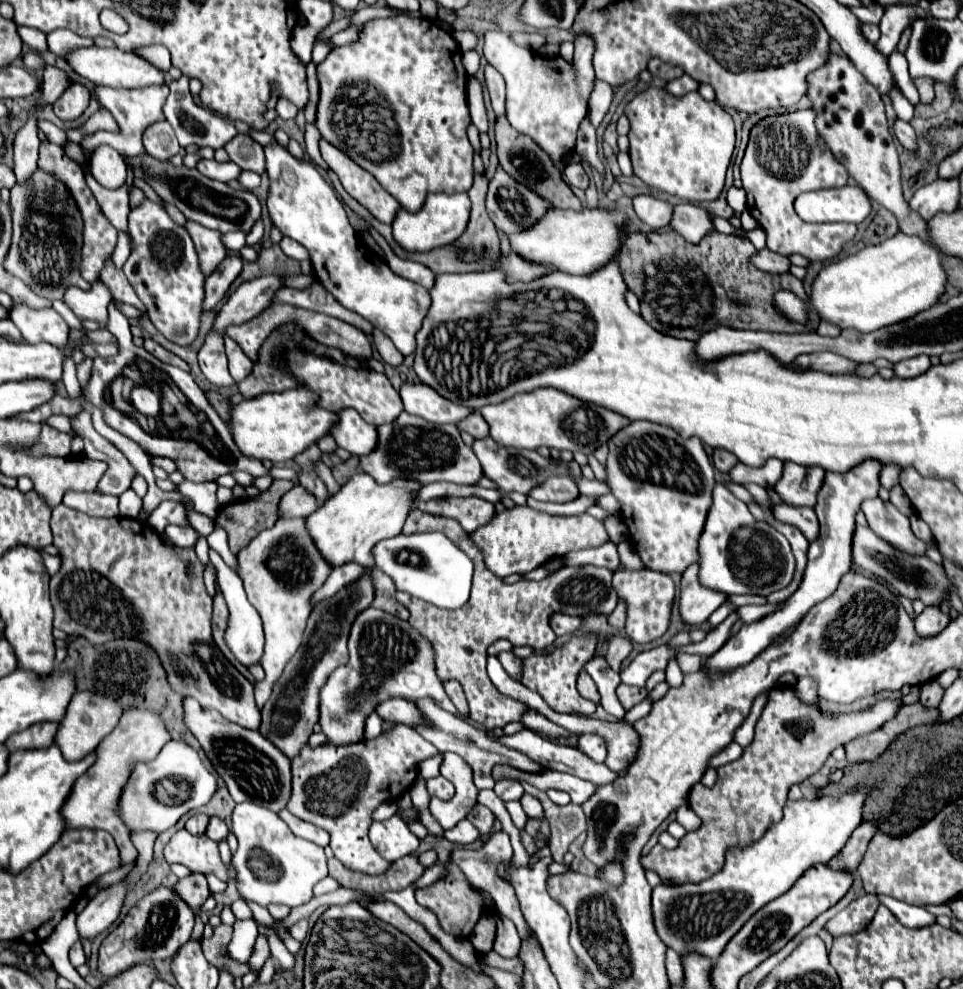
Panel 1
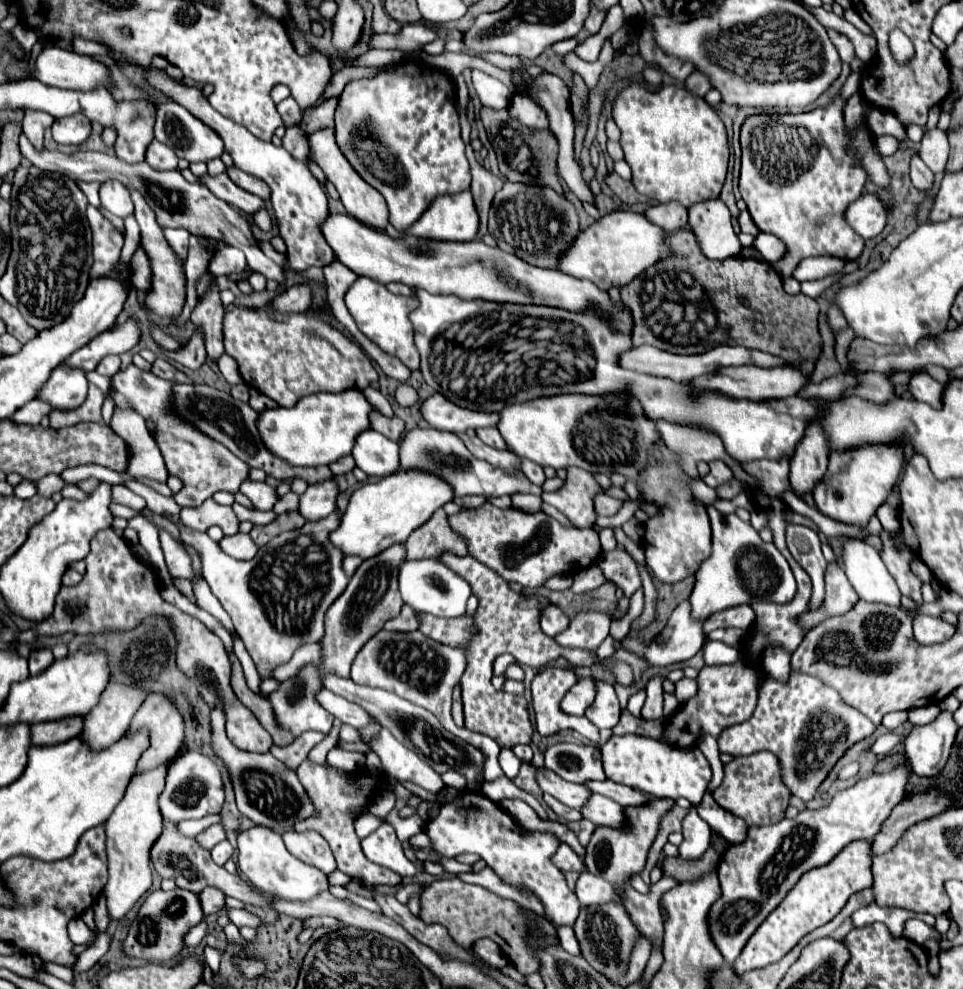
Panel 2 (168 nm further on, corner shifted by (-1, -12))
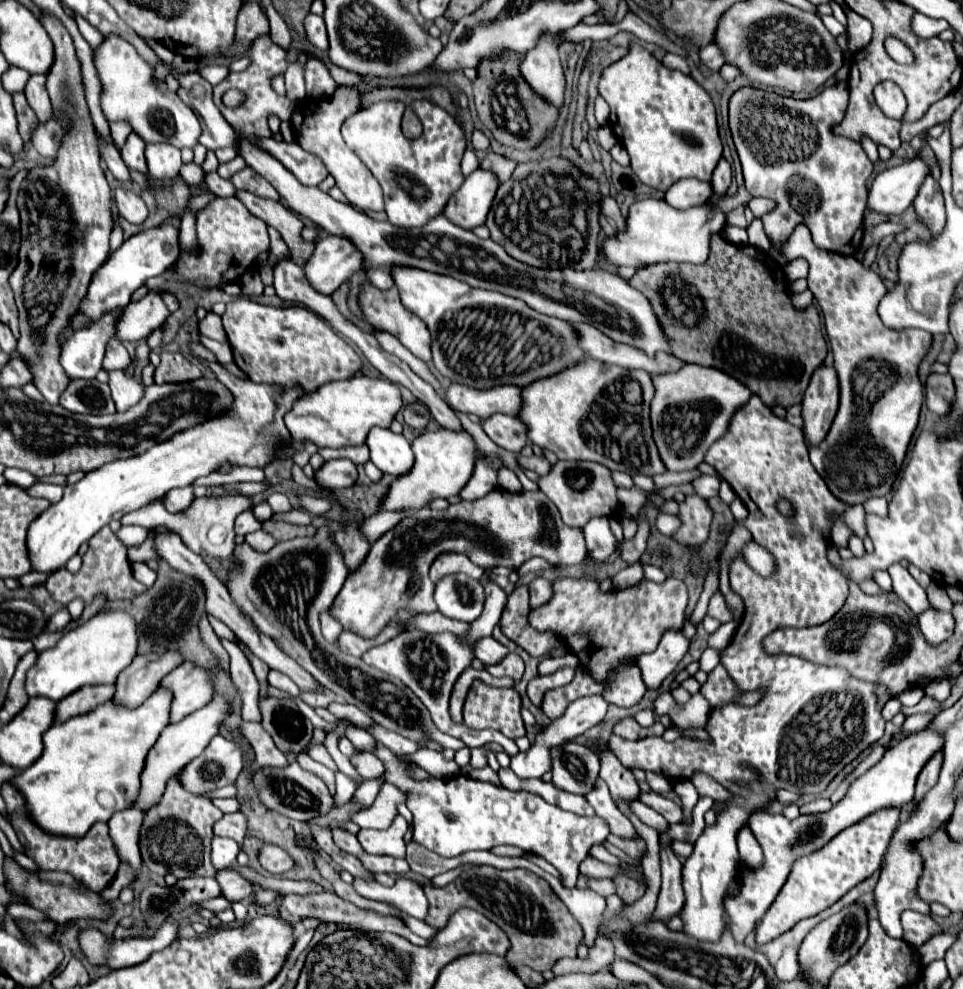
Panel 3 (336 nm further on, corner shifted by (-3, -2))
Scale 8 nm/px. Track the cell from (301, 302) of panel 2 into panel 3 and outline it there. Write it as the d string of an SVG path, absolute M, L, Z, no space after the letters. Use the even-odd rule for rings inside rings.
M330 235L316 243L314 253L308 259L306 277L318 293L330 295L360 267L360 253L346 239Z

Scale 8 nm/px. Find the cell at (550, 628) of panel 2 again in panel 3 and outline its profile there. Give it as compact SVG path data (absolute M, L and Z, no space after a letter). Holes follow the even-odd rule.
M536 577L530 583L530 607L536 609L540 605L546 605L552 599L552 583L544 577Z

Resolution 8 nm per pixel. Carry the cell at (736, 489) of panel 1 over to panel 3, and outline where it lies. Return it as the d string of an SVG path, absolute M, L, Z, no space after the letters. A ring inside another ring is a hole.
M586 359L544 381L522 389L518 419L526 427L530 443L552 451L558 459L594 461L628 475L662 475L664 461L652 441L650 401L654 385L650 373L628 371L618 365ZM650 467L650 473L646 473Z

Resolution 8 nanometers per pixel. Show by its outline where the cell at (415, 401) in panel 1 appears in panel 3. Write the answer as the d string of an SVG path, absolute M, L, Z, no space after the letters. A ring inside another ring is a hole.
M452 383L446 391L446 403L460 413L474 413L480 419L488 419L494 413L516 415L520 407L520 389L504 385L488 391L476 391L458 383Z

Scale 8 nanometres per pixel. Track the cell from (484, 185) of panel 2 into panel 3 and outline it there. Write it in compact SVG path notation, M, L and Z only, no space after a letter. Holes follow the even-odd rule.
M490 153L490 155L488 155L488 157L486 157L482 163L480 163L480 169L496 173L496 177L498 177L498 183L504 183L504 181L508 181L508 177L512 175L514 167L516 167L516 163L514 163L514 161L510 161L510 159L504 159L502 155L496 155L496 153Z

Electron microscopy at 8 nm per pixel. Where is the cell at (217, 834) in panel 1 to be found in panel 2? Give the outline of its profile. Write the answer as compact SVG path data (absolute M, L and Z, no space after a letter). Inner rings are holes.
M222 841L222 843L218 843L218 845L212 849L212 859L214 859L216 865L224 865L224 863L232 857L232 853L234 853L232 845L230 845L228 841Z

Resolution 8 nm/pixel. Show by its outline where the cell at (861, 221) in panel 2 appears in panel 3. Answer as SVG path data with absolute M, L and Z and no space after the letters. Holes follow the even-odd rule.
M920 157L878 173L868 189L868 209L890 217L900 215L912 205L918 187L928 173L930 169Z

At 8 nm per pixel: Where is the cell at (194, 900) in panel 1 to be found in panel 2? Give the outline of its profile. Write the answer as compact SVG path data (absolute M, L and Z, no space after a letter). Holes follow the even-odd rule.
M206 887L206 891L200 893L200 899L202 899L204 915L218 913L220 909L226 907L226 895L222 891L218 891L216 887Z

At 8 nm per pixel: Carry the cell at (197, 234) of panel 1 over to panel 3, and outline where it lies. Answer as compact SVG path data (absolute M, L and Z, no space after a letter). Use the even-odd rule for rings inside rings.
M208 311L208 315L198 321L198 329L204 337L210 337L214 341L228 341L226 333L224 333L224 327L222 327L220 315L216 315L212 311Z

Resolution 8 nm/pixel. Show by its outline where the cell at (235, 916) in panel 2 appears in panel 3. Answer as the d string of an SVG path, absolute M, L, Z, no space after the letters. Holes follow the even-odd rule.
M216 897L216 899L210 899L208 903L202 903L202 907L204 907L204 909L210 909L210 911L214 911L214 913L218 913L218 911L232 909L232 903L226 901L224 897Z

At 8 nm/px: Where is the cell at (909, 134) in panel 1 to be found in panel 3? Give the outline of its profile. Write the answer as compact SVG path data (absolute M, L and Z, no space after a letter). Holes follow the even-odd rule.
M928 175L924 179L924 185L920 185L920 193L916 195L914 207L920 221L930 227L932 235L938 235L944 227L946 215L944 215L944 197L940 185L932 175Z

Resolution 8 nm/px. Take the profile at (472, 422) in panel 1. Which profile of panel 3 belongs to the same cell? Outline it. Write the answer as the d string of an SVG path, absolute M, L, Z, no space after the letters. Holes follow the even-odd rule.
M492 415L482 421L482 429L496 445L512 453L520 453L522 447L528 443L526 427L520 425L520 421L512 415Z

